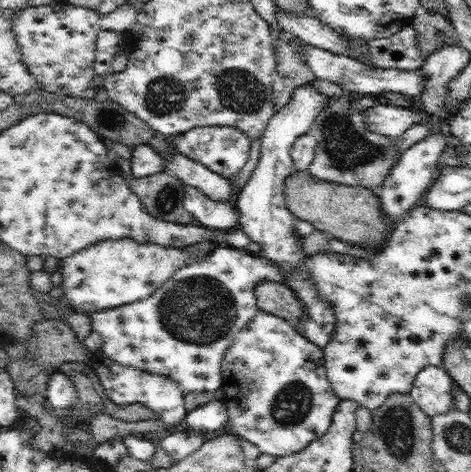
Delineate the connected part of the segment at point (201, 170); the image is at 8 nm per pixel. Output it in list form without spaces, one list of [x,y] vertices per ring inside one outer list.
[[[156,135],[149,141],[149,146],[159,150],[165,160],[165,169],[174,171],[185,186],[197,188],[214,202],[231,201],[235,204],[235,195],[229,180],[199,164],[195,159],[181,155],[170,145],[169,138]]]

